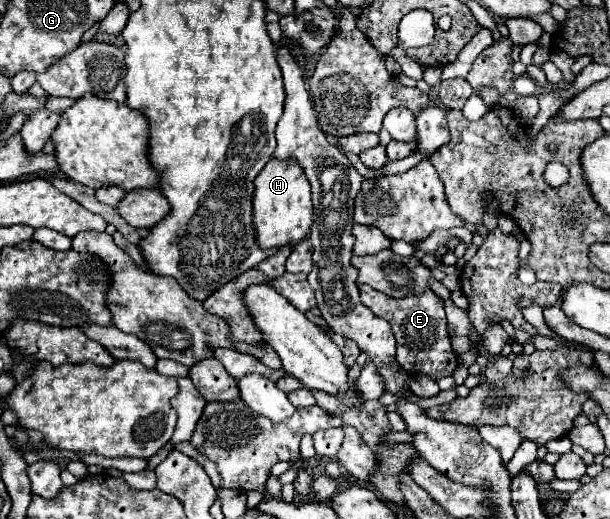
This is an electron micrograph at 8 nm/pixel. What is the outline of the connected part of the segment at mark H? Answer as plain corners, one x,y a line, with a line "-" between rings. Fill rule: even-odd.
271,161
255,177
253,193
253,225
255,239
263,251
271,251
281,245
295,245
307,237
313,223
313,205
311,205
311,185
295,161

